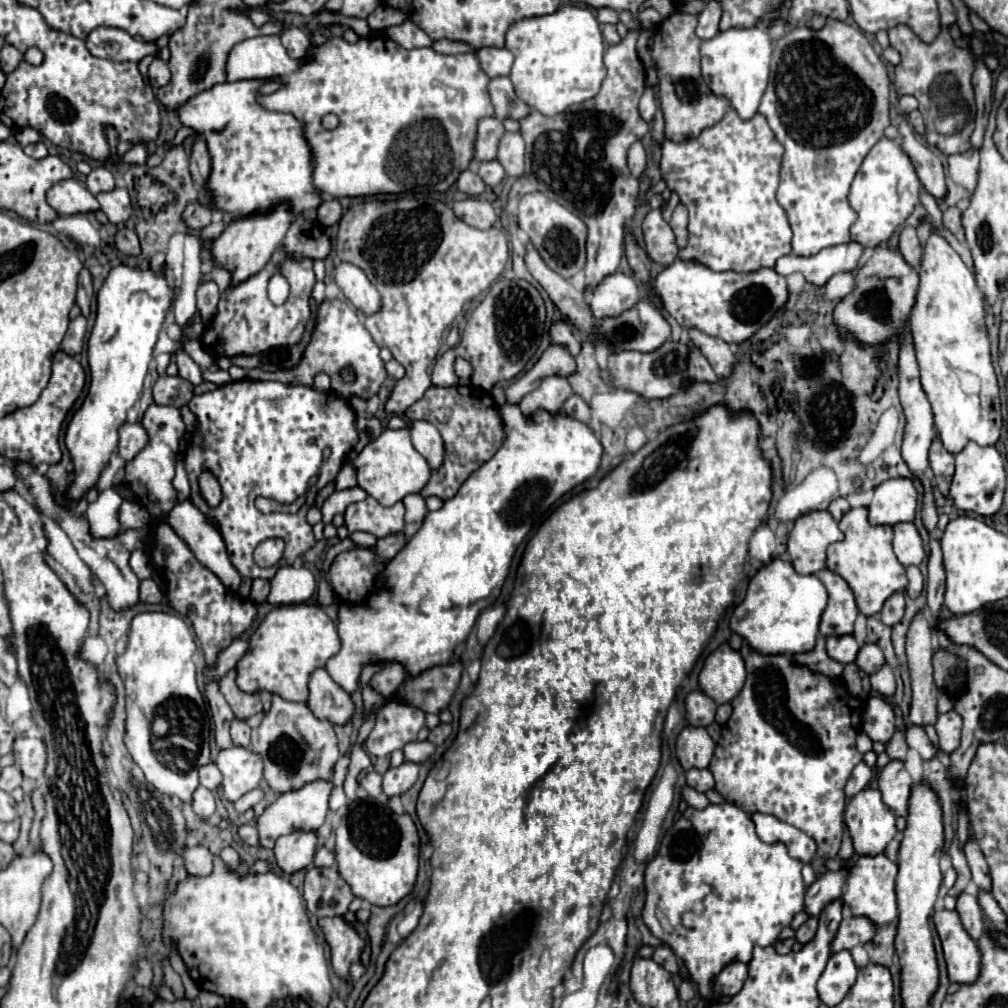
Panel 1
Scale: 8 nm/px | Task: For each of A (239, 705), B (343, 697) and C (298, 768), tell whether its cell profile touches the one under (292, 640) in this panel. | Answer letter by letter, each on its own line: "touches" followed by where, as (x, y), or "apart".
A: touches (239, 687)
B: touches (308, 681)
C: touches (287, 700)

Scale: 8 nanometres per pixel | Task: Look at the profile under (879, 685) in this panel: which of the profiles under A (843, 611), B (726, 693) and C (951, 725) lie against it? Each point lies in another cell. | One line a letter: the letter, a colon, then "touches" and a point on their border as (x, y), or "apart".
A: apart
B: apart
C: apart

